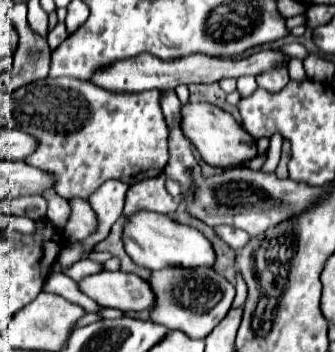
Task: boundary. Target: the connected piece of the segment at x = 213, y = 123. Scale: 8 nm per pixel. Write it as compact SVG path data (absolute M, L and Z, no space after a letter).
M185 103L181 107L181 131L195 145L201 159L213 167L235 167L257 155L255 141L247 137L247 131L227 111L211 103Z

